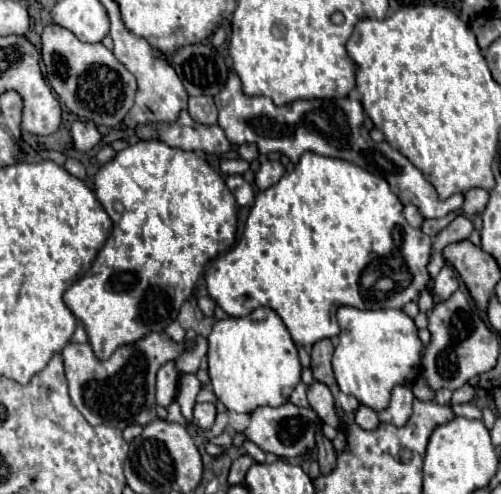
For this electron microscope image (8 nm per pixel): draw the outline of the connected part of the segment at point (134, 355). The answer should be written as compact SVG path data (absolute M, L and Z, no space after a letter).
M187 330L185 344L163 340L159 334L149 334L147 338L131 346L121 346L119 350L115 350L115 354L107 362L97 360L87 342L67 344L63 348L63 360L65 360L65 376L69 382L69 396L71 396L73 406L85 416L85 420L91 426L109 424L113 428L123 430L129 424L139 424L139 426L149 424L151 420L159 418L155 410L157 408L155 406L155 376L157 376L159 366L171 358L179 358L181 350L189 346L193 338L195 338L195 330Z

